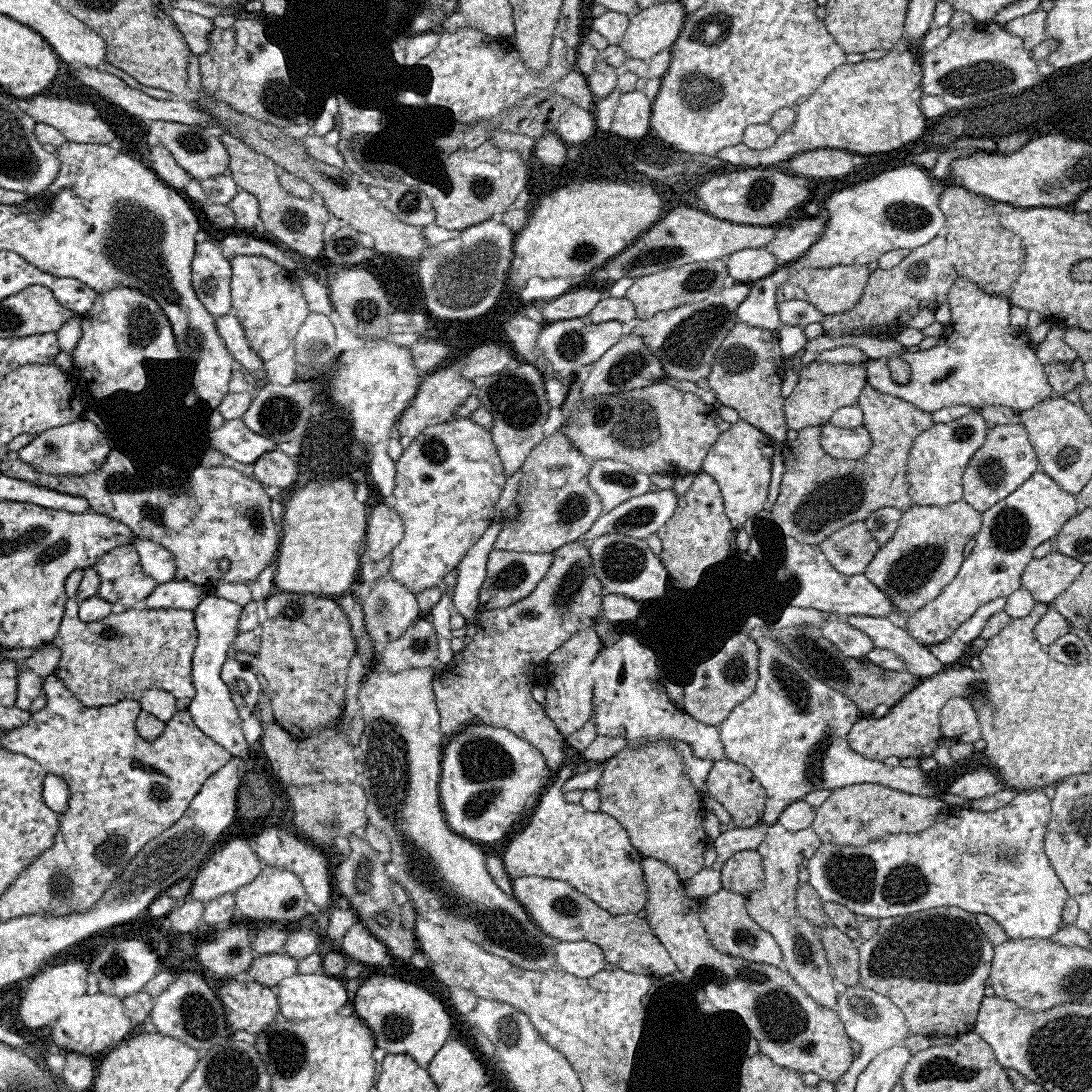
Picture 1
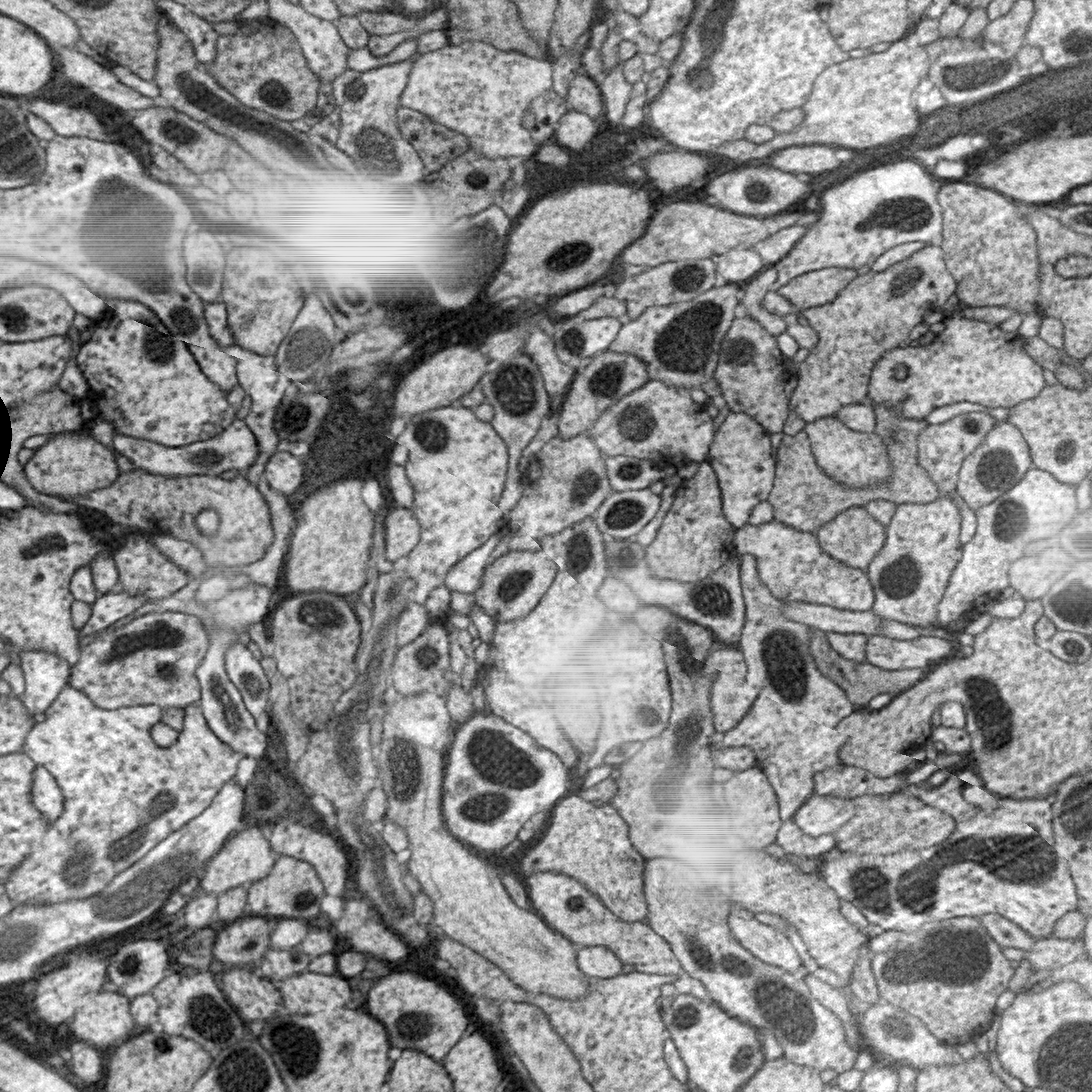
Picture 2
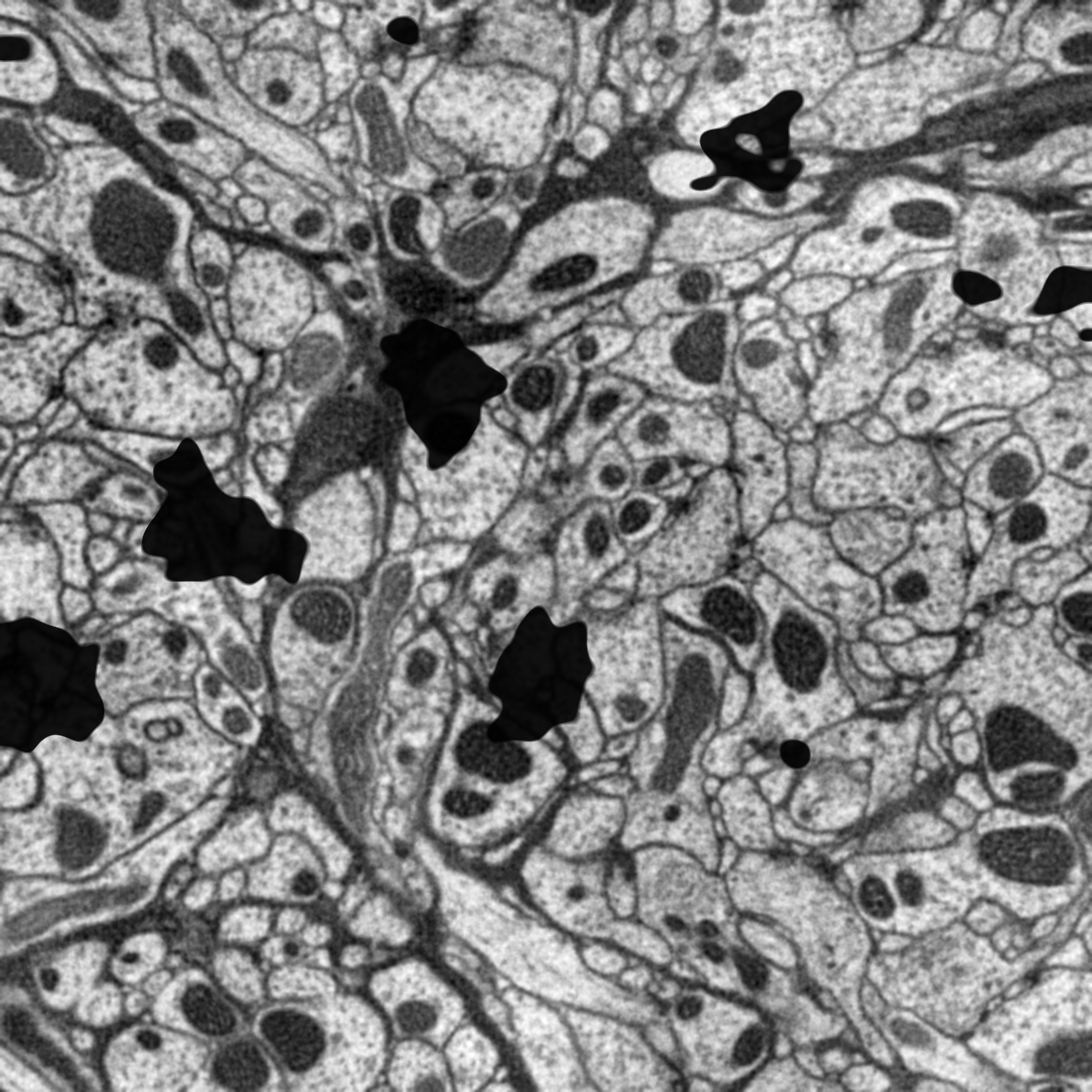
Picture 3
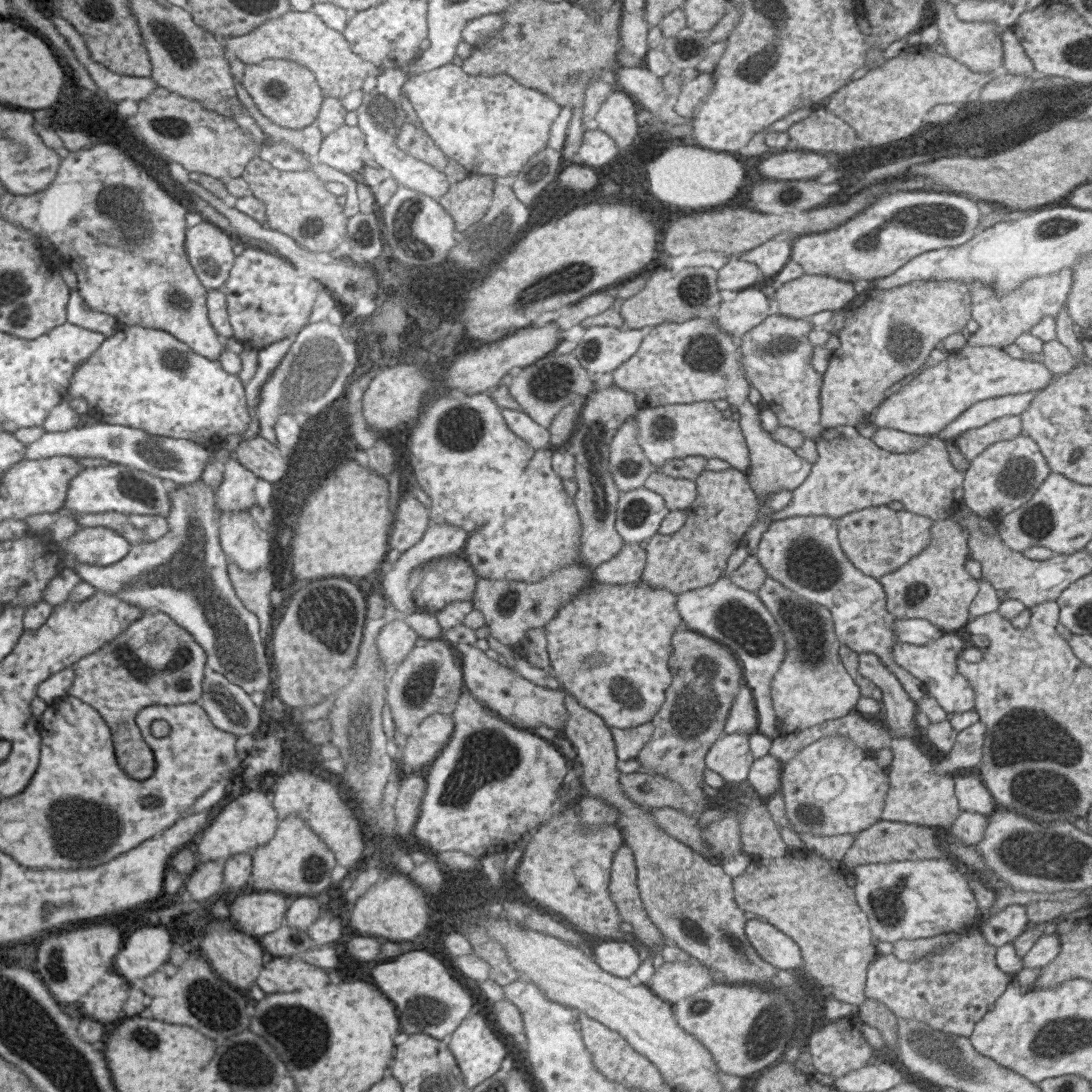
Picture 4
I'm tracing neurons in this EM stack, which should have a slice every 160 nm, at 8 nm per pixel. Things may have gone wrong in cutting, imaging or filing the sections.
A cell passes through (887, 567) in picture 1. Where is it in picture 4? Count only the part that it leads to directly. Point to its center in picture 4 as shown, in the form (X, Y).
(934, 586)

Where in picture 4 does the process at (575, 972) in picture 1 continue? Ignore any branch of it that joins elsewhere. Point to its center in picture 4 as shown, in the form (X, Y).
(617, 958)

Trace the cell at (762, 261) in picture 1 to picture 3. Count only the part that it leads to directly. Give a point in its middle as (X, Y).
(740, 276)

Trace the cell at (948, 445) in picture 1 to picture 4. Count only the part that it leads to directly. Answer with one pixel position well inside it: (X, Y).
(970, 444)

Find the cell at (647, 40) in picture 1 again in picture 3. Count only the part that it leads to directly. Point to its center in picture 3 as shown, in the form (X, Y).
(691, 11)

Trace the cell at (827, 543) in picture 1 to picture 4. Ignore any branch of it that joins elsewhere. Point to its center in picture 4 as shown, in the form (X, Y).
(877, 541)

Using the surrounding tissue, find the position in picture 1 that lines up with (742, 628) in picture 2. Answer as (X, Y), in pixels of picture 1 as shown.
(749, 633)

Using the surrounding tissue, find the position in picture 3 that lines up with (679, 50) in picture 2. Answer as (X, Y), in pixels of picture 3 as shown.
(686, 55)

